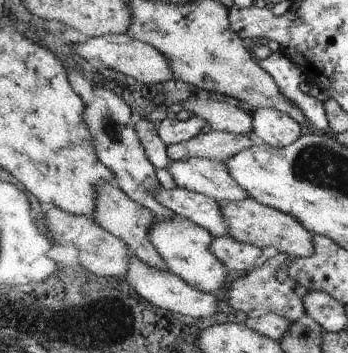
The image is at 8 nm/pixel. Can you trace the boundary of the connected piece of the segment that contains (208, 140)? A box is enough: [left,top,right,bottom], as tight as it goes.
[164,129,261,161]

